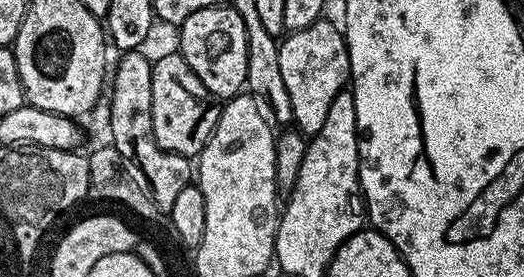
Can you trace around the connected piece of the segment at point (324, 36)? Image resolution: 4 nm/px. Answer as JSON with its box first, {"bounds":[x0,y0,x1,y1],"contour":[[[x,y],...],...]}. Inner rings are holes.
{"bounds":[278,17,350,137],"contour":[[[323,17],[308,25],[308,29],[291,31],[278,43],[280,72],[294,114],[292,123],[307,137],[318,135],[320,129],[324,129],[336,93],[340,93],[350,79],[350,54],[345,34],[339,24],[337,27],[328,19]]]}

